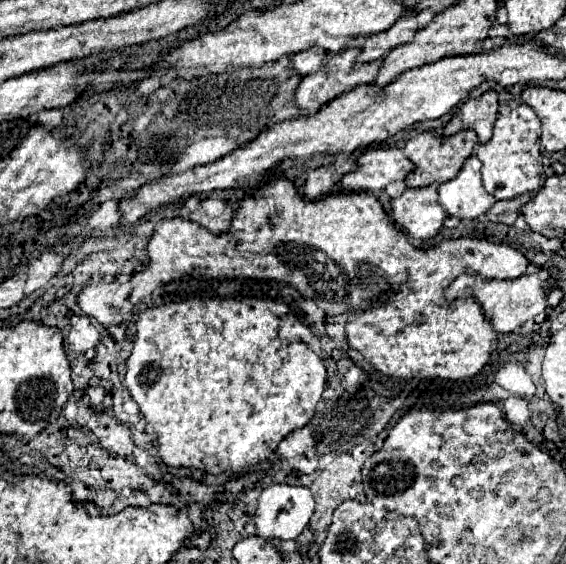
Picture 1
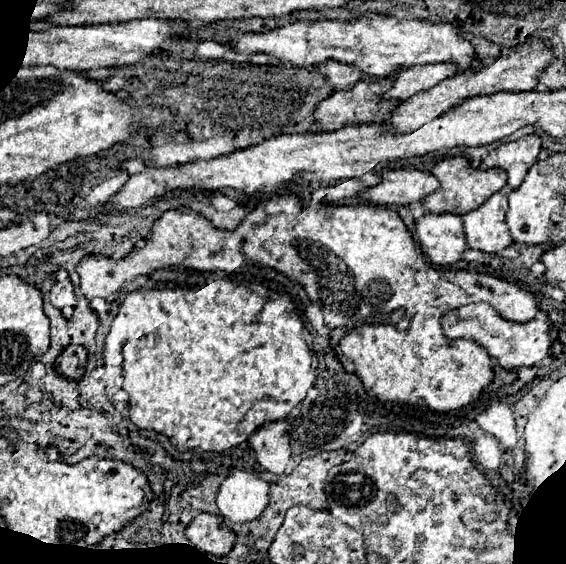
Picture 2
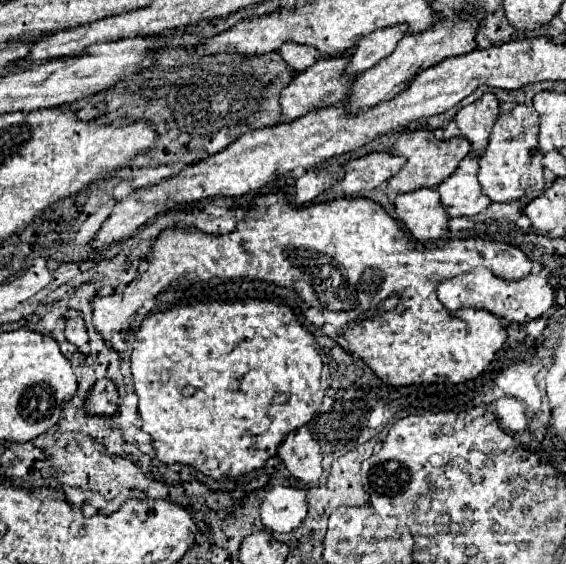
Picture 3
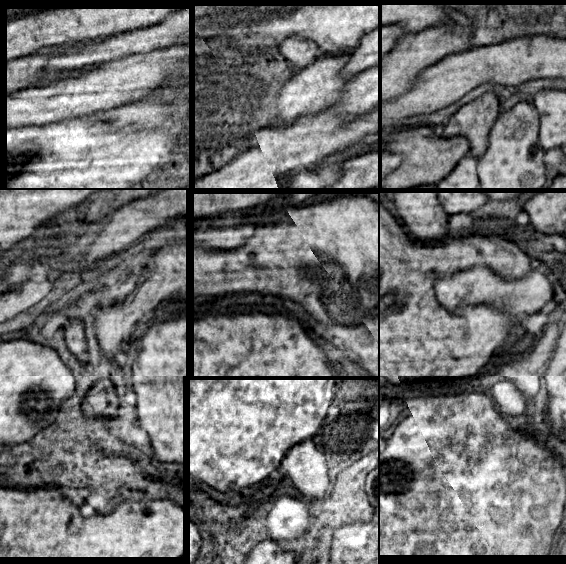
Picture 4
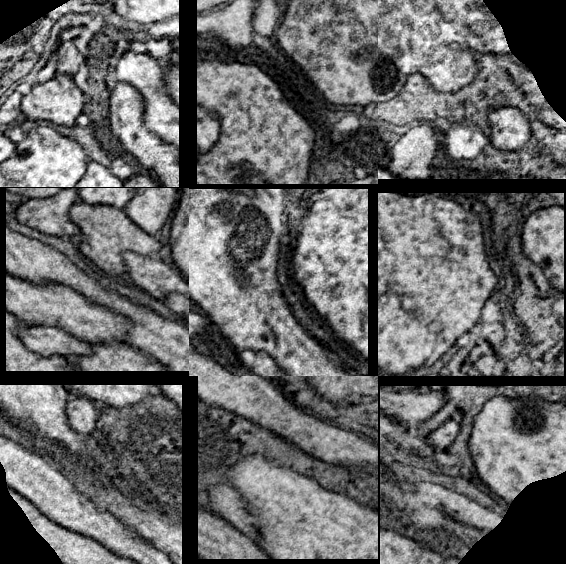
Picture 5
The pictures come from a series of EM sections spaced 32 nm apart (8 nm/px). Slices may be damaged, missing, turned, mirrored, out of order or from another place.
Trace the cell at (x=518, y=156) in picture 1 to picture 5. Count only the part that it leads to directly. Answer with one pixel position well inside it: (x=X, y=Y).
(x=45, y=159)

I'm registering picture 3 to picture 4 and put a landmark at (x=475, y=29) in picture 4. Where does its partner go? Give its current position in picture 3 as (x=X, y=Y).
(x=474, y=32)

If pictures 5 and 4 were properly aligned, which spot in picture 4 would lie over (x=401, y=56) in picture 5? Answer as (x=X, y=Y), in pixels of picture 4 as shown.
(x=394, y=503)

